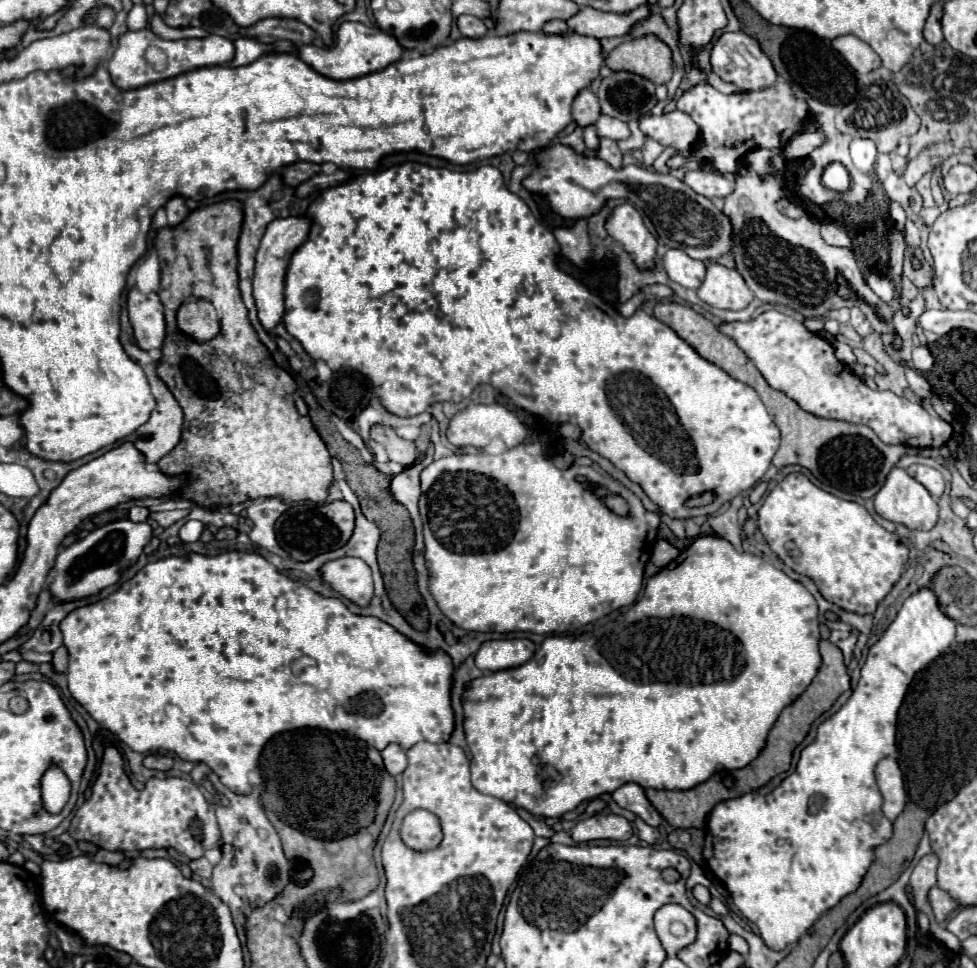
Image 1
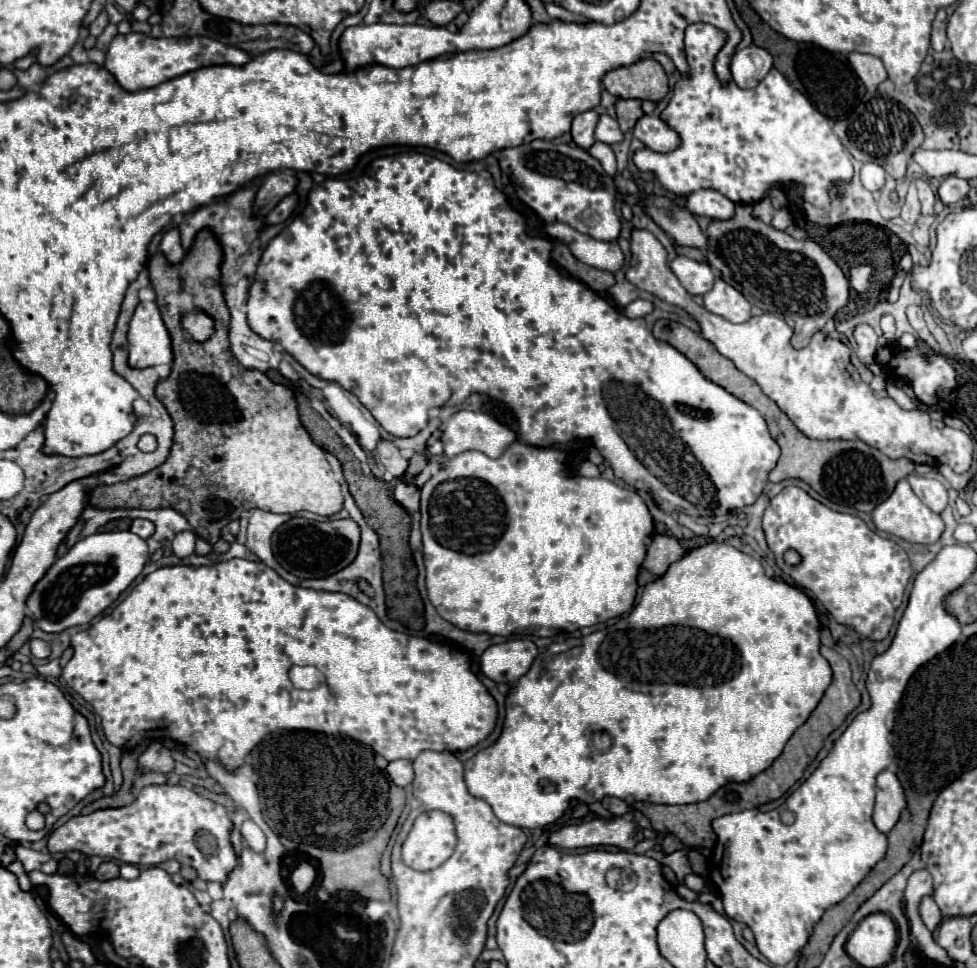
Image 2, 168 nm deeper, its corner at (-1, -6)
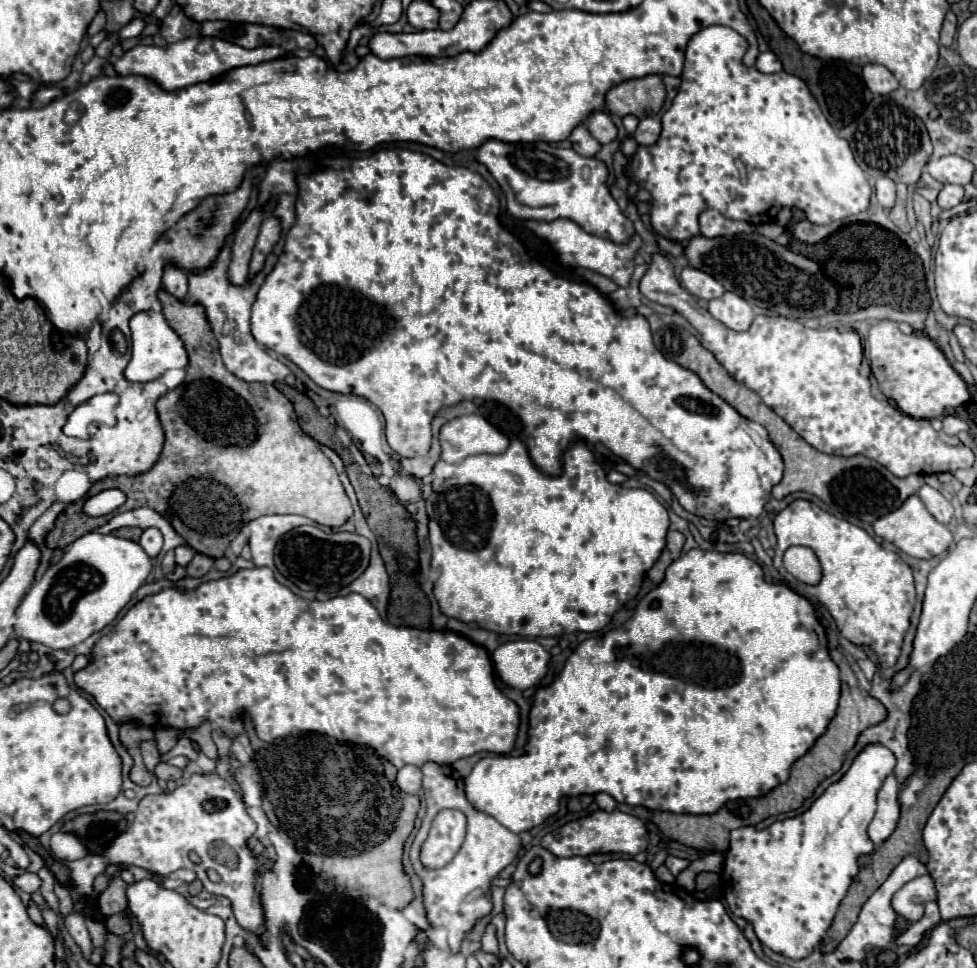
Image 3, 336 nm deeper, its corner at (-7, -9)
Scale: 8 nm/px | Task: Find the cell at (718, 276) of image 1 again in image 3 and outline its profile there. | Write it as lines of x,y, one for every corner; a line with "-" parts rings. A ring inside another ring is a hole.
729,291
723,293
721,297
709,301
709,313
717,321
721,321
723,325
727,325
735,331
747,331
755,319
751,305
747,301
743,301
743,297
729,293

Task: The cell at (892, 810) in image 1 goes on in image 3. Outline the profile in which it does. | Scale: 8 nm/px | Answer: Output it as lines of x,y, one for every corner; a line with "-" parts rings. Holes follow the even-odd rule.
889,775
877,795
877,813
869,825
869,837
877,847
895,831
899,813
899,781

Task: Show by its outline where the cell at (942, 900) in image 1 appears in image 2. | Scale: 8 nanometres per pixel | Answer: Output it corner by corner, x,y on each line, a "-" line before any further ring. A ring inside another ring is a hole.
925,896
925,898
921,900
919,914
921,914
923,924
925,924
931,932
933,932
933,930
939,926
939,922
941,922
941,912
939,912
939,908
937,908
937,904
933,902
931,896

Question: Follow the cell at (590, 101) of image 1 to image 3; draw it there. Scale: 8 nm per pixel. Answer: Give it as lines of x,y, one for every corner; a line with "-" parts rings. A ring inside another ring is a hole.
585,125
575,127
575,131
571,133
569,139
573,143
573,149
583,157
595,157
595,153
601,149
601,143
595,141
595,137
589,133
589,129

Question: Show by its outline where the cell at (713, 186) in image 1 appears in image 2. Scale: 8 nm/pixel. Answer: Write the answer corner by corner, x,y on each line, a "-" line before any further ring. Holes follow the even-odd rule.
697,190
687,198
687,210
693,216
707,216
711,220
729,220
735,214
735,204
715,190

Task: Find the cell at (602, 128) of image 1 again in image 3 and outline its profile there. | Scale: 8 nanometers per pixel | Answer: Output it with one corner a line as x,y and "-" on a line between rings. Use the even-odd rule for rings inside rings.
597,111
593,113
587,121
585,121
587,129
591,131
591,135
599,141
599,143
611,143
617,139
617,127
611,119
609,113
603,113
603,111

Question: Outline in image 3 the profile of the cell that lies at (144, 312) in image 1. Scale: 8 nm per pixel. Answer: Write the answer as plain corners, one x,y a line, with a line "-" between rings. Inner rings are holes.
141,311
135,317
131,317
131,361
125,369
125,377
129,381
137,381
137,383
147,383
153,381
157,377
161,377
167,369
173,367
187,367
187,353
183,347
183,341
179,339
179,335
169,327
169,323
165,321
163,313
157,311

